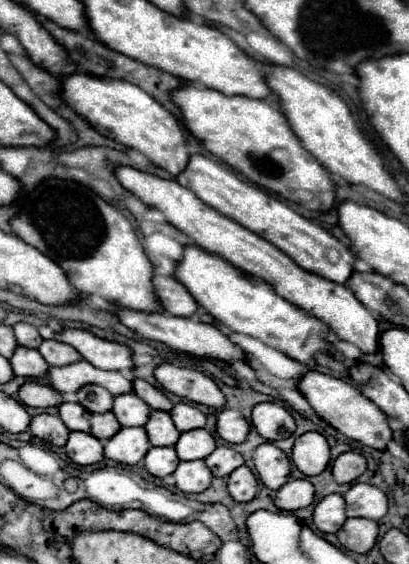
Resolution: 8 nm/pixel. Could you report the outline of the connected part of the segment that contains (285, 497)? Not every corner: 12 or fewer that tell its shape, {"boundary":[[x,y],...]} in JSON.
{"boundary":[[289,480],[275,506],[295,512],[313,502],[309,480]]}

